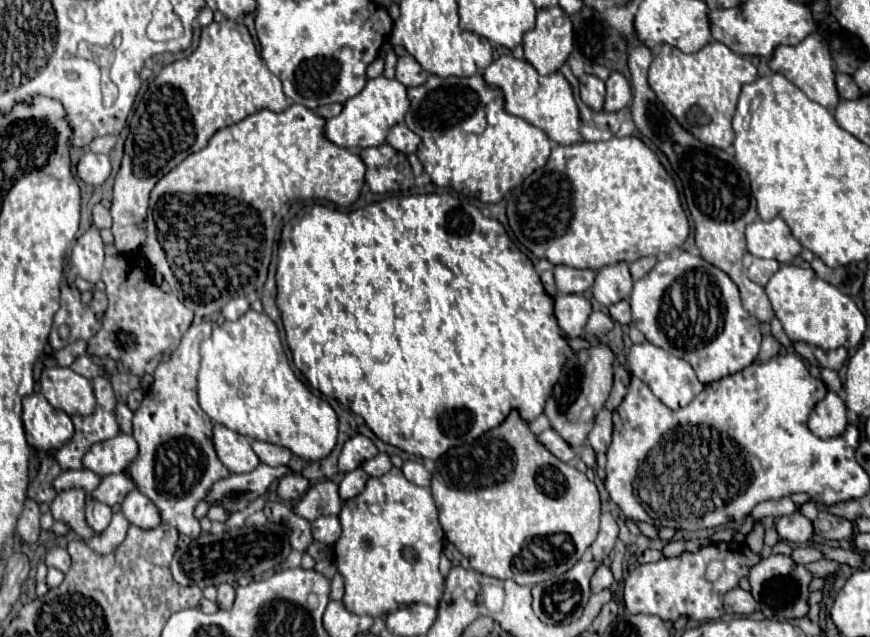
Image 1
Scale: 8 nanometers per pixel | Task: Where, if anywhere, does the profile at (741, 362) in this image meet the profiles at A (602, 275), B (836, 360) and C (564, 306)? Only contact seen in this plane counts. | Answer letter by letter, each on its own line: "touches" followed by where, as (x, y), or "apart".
A: touches (631, 290)
B: apart
C: apart

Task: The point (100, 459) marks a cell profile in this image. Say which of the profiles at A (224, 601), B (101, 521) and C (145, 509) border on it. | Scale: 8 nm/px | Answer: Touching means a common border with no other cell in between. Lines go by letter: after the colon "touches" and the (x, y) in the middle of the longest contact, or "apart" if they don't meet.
A: apart
B: apart
C: apart

